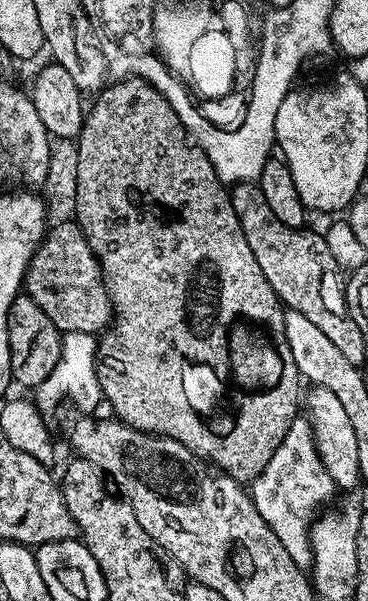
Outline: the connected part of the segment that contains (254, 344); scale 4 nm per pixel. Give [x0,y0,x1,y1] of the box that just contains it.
[75,74,299,482]

